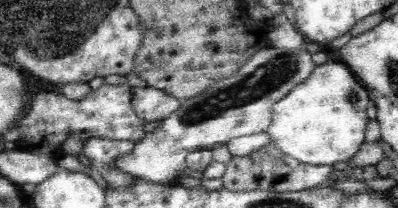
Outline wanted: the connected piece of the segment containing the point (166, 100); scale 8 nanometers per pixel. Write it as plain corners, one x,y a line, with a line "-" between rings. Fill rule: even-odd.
153,86
131,87
133,108
139,116
143,116
145,123
160,123
177,111
181,100
166,94
164,91
155,89

